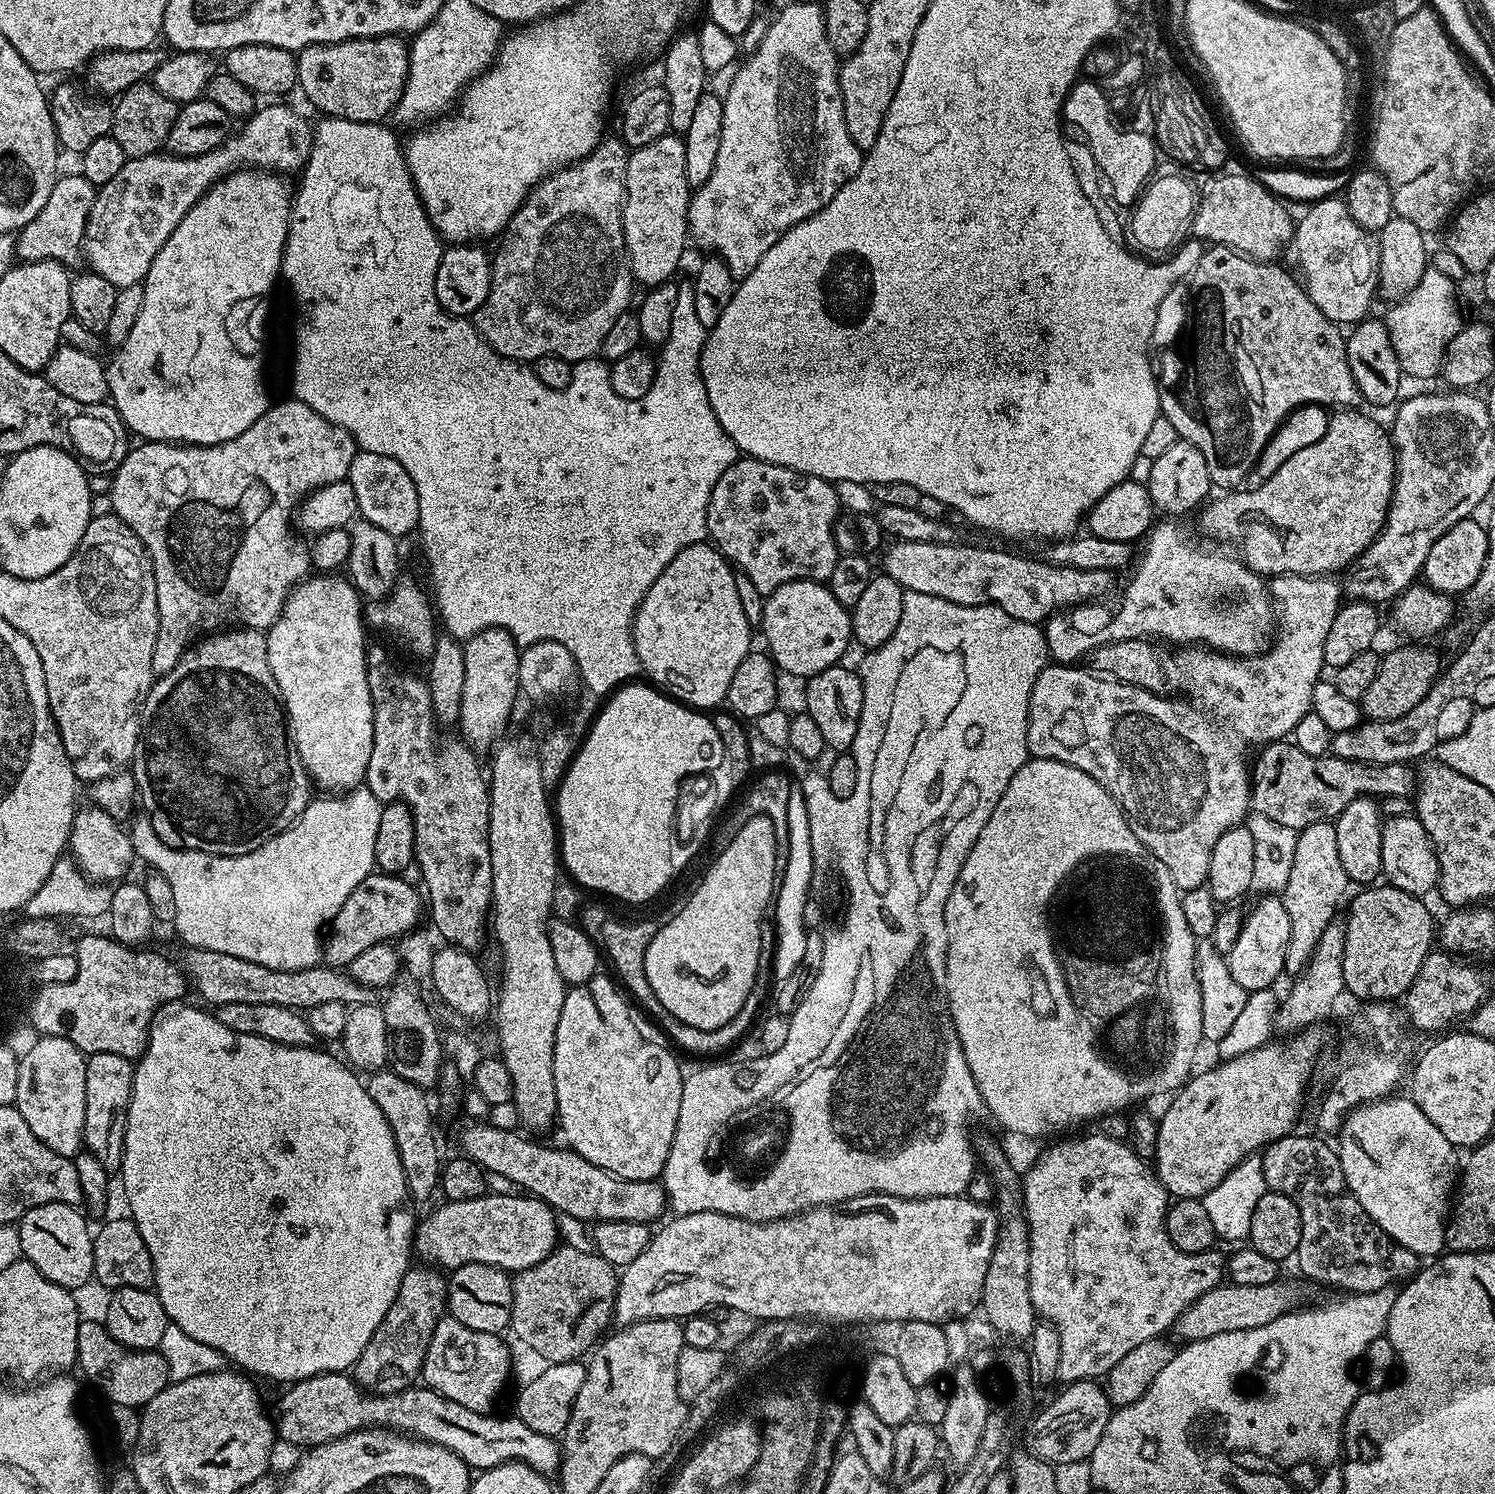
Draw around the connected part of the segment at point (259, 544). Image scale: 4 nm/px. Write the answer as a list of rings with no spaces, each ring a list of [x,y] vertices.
[[[287,399],[281,404],[273,403],[269,406],[262,414],[262,418],[258,418],[258,422],[254,422],[254,426],[250,426],[250,430],[242,430],[242,434],[238,434],[238,438],[230,438],[230,442],[211,444],[205,448],[200,447],[199,444],[166,444],[163,440],[140,442],[137,443],[137,448],[135,445],[114,469],[110,493],[114,498],[114,515],[122,522],[126,522],[126,526],[130,526],[130,530],[134,530],[134,534],[147,550],[154,570],[160,617],[158,618],[158,642],[154,642],[154,654],[152,655],[153,677],[159,678],[170,670],[174,670],[174,666],[178,666],[182,654],[205,634],[215,634],[221,630],[231,629],[233,626],[257,630],[271,628],[272,623],[280,617],[280,612],[293,588],[309,575],[310,552],[306,544],[296,540],[294,513],[314,490],[339,480],[347,480],[350,462],[354,462],[358,449],[354,438],[343,426],[334,426],[334,422],[314,414],[314,410],[310,410],[310,406],[306,406],[301,400]]]

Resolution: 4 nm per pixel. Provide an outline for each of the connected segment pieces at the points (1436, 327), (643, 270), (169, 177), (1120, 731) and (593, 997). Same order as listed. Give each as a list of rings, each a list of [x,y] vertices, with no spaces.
[[[1430,266],[1423,272],[1414,290],[1389,303],[1392,305],[1382,313],[1382,319],[1388,325],[1388,331],[1392,333],[1401,373],[1441,371],[1450,342],[1460,333],[1462,327],[1454,288],[1455,281]]]
[[[669,134],[658,138],[658,142],[650,142],[650,146],[633,148],[628,153],[628,165],[626,166],[626,182],[624,183],[624,249],[628,251],[628,263],[632,270],[635,283],[643,286],[655,286],[673,279],[676,267],[680,264],[680,259],[684,256],[684,243],[689,243],[690,233],[688,230],[688,202],[690,199],[690,189],[686,178],[686,146],[679,135]]]
[[[268,102],[265,106],[257,107],[251,116],[243,121],[244,129],[240,133],[229,135],[219,148],[210,150],[206,154],[197,156],[174,156],[171,154],[157,154],[154,156],[134,156],[128,158],[122,170],[110,182],[106,182],[97,189],[94,204],[89,212],[86,224],[84,252],[91,271],[106,278],[118,290],[126,286],[140,284],[150,270],[150,262],[154,262],[158,250],[166,246],[166,238],[174,234],[178,222],[186,218],[193,206],[203,198],[209,188],[218,181],[245,168],[267,170],[277,174],[299,173],[308,162],[308,155],[312,149],[314,135],[313,125],[300,112],[280,104],[284,102]]]
[[[1287,574],[1282,576],[1273,576],[1270,580],[1270,595],[1277,605],[1280,604],[1284,609],[1279,609],[1278,612],[1278,636],[1280,632],[1280,641],[1276,645],[1269,647],[1267,650],[1254,655],[1254,656],[1230,656],[1226,652],[1218,652],[1215,650],[1188,650],[1184,656],[1184,672],[1188,675],[1188,680],[1194,687],[1200,691],[1200,708],[1196,704],[1187,704],[1184,700],[1171,700],[1171,695],[1161,694],[1159,692],[1147,692],[1141,688],[1135,688],[1129,684],[1120,684],[1116,680],[1103,680],[1101,676],[1095,676],[1092,672],[1089,672],[1087,667],[1084,666],[1069,666],[1067,664],[1058,664],[1055,662],[1049,663],[1048,667],[1043,668],[1038,674],[1038,682],[1034,682],[1034,690],[1030,690],[1030,706],[1028,707],[1028,750],[1029,753],[1037,760],[1057,760],[1063,764],[1069,764],[1074,766],[1078,770],[1082,770],[1086,774],[1090,774],[1090,778],[1094,778],[1094,782],[1098,782],[1113,798],[1116,800],[1116,805],[1124,812],[1125,818],[1128,820],[1130,830],[1134,830],[1134,834],[1138,838],[1138,842],[1142,842],[1149,848],[1150,854],[1158,858],[1170,870],[1170,874],[1174,878],[1174,882],[1179,886],[1181,893],[1194,890],[1195,887],[1202,887],[1207,885],[1208,871],[1210,870],[1210,854],[1214,854],[1214,842],[1218,842],[1218,838],[1222,838],[1222,834],[1226,834],[1226,830],[1235,828],[1245,823],[1244,815],[1249,815],[1250,805],[1252,802],[1252,781],[1250,779],[1250,760],[1247,760],[1244,755],[1248,752],[1248,747],[1251,744],[1255,746],[1263,746],[1265,744],[1273,744],[1276,740],[1285,739],[1289,734],[1296,729],[1298,722],[1302,722],[1302,718],[1306,718],[1306,714],[1312,710],[1312,695],[1314,694],[1314,686],[1317,680],[1321,679],[1322,673],[1325,671],[1326,665],[1324,662],[1324,655],[1322,650],[1326,647],[1326,633],[1330,631],[1330,625],[1333,624],[1334,618],[1338,614],[1342,603],[1342,588],[1339,583],[1335,584],[1331,575],[1326,576],[1289,576]]]
[[[594,975],[584,984],[569,987],[564,993],[562,1014],[558,1018],[554,1038],[552,1071],[558,1128],[560,1124],[568,1139],[565,1140],[567,1147],[586,1158],[586,1162],[614,1174],[620,1180],[654,1180],[663,1177],[666,1158],[674,1142],[685,1073],[680,1072],[675,1054],[666,1045],[651,1040],[644,1033],[643,1026],[632,1013],[633,1005],[629,997],[609,976]]]

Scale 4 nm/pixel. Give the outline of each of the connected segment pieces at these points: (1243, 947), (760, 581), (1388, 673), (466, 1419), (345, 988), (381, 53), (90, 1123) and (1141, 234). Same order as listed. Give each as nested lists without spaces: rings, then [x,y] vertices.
[[[1279,895],[1264,896],[1249,910],[1245,920],[1243,917],[1240,933],[1236,935],[1236,941],[1227,949],[1226,957],[1230,973],[1248,993],[1272,988],[1276,984],[1275,980],[1285,975],[1286,946],[1290,946],[1290,914],[1286,914],[1286,906]]]
[[[738,458],[729,466],[726,474],[714,482],[708,507],[708,534],[711,543],[719,548],[725,560],[735,566],[741,575],[750,578],[750,582],[754,582],[754,587],[766,598],[786,582],[828,581],[842,555],[836,546],[834,531],[841,512],[833,481],[765,460]]]
[[[1408,642],[1401,648],[1385,651],[1380,658],[1378,674],[1374,674],[1374,682],[1360,701],[1363,715],[1369,720],[1393,720],[1402,718],[1426,698],[1426,694],[1436,682],[1442,671],[1440,656],[1432,648],[1427,648],[1424,642]]]
[[[320,1372],[314,1378],[298,1380],[295,1384],[287,1385],[283,1391],[280,1401],[276,1404],[276,1412],[274,1408],[274,1427],[281,1441],[293,1444],[294,1447],[300,1448],[299,1450],[317,1448],[351,1432],[361,1432],[363,1428],[386,1428],[442,1446],[458,1454],[458,1458],[462,1458],[462,1462],[466,1462],[472,1470],[493,1468],[517,1460],[518,1463],[530,1466],[535,1472],[549,1478],[555,1477],[560,1471],[561,1449],[553,1437],[538,1434],[538,1430],[530,1430],[530,1426],[526,1426],[526,1422],[522,1422],[515,1414],[496,1416],[497,1414],[466,1410],[466,1406],[459,1402],[450,1402],[450,1398],[446,1398],[441,1392],[433,1392],[427,1386],[411,1386],[400,1393],[380,1396],[365,1391],[351,1375],[343,1372]]]
[[[185,947],[184,960],[182,959],[182,971],[192,984],[196,992],[205,1000],[208,1006],[219,1006],[228,1002],[254,1002],[255,1004],[277,1004],[297,1010],[307,1010],[314,1006],[326,1006],[326,1002],[338,1002],[345,1006],[357,1004],[375,1004],[378,1000],[377,989],[370,986],[362,986],[347,971],[327,966],[315,968],[303,968],[297,972],[275,972],[264,966],[258,966],[258,962],[250,962],[246,958],[234,958],[234,954],[222,954],[218,950],[206,950],[205,948]]]
[[[378,36],[375,38],[358,38],[357,40],[343,40],[337,44],[311,44],[300,49],[296,56],[296,83],[299,91],[304,91],[304,96],[317,108],[318,111],[324,112],[325,117],[335,118],[337,120],[349,120],[350,122],[366,122],[367,124],[375,124],[383,121],[384,115],[391,113],[396,107],[396,103],[400,101],[400,95],[404,89],[404,83],[408,77],[408,44],[404,36]]]
[[[94,1052],[87,1057],[86,1068],[86,1110],[83,1147],[102,1164],[109,1174],[119,1173],[128,1107],[132,1097],[133,1061],[113,1052]]]
[[[1159,176],[1145,184],[1143,192],[1131,209],[1132,221],[1128,224],[1128,232],[1132,235],[1131,247],[1137,253],[1147,254],[1152,258],[1167,258],[1189,239],[1196,196],[1186,177]]]

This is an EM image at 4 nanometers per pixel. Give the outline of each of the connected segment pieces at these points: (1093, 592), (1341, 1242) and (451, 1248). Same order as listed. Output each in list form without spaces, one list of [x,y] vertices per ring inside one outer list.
[[[895,541],[890,544],[890,548],[883,553],[884,556],[884,568],[885,575],[894,578],[898,581],[900,587],[905,591],[916,592],[922,594],[931,594],[935,597],[946,598],[950,602],[957,602],[959,605],[982,605],[993,604],[998,606],[1002,610],[1006,610],[1006,614],[1010,614],[1010,618],[1018,618],[1022,622],[1030,622],[1031,624],[1040,624],[1047,621],[1048,617],[1055,616],[1067,604],[1084,604],[1087,600],[1096,600],[1099,596],[1104,596],[1112,588],[1112,576],[1113,573],[1107,568],[1098,570],[1082,570],[1078,568],[1067,568],[1066,566],[1054,566],[1053,564],[1047,564],[1043,558],[1036,558],[1036,560],[1027,560],[1024,556],[1015,556],[1012,552],[1003,552],[1000,548],[982,548],[980,546],[972,546],[970,544],[960,544],[961,542],[953,542],[950,544],[944,543],[926,543],[926,542],[906,542]]]
[[[1289,1134],[1263,1149],[1260,1161],[1264,1181],[1273,1192],[1286,1194],[1298,1206],[1302,1218],[1302,1238],[1296,1247],[1294,1263],[1300,1267],[1304,1276],[1309,1276],[1316,1284],[1329,1284],[1332,1288],[1341,1288],[1344,1294],[1362,1292],[1382,1292],[1388,1284],[1399,1285],[1407,1282],[1418,1271],[1418,1257],[1410,1250],[1395,1243],[1382,1227],[1367,1216],[1366,1210],[1358,1202],[1343,1178],[1342,1166],[1339,1164],[1337,1149],[1324,1140],[1315,1140],[1312,1136]]]
[[[485,1194],[478,1198],[466,1198],[465,1200],[449,1200],[447,1202],[440,1202],[440,1205],[429,1214],[425,1220],[421,1219],[416,1225],[414,1233],[414,1252],[421,1261],[427,1262],[429,1265],[435,1266],[440,1270],[451,1270],[453,1268],[461,1268],[467,1264],[489,1264],[495,1268],[503,1268],[509,1274],[515,1274],[526,1270],[530,1266],[534,1266],[538,1262],[542,1262],[542,1258],[546,1258],[552,1251],[558,1247],[558,1240],[556,1240],[556,1220],[558,1216],[553,1209],[549,1208],[542,1200],[537,1200],[527,1194],[516,1194],[520,1196],[491,1196]]]

